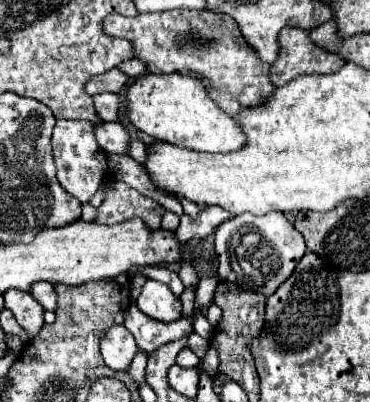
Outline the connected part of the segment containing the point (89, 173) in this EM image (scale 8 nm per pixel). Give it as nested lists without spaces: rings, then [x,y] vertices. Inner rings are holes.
[[[57,120],[51,144],[61,186],[79,202],[89,202],[107,172],[107,156],[97,146],[97,140],[93,136],[93,124],[87,120]]]

